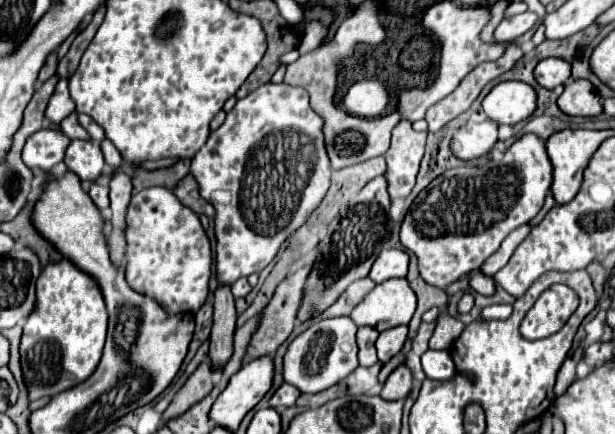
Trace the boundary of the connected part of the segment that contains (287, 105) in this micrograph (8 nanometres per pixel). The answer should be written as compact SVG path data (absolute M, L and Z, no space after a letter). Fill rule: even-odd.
M265 83L257 91L239 99L237 105L227 113L223 125L213 131L207 143L197 151L191 161L191 175L201 183L201 197L215 207L215 275L219 285L231 287L239 277L259 273L277 255L281 243L299 229L307 217L323 201L329 181L331 167L325 155L325 143L321 135L321 117L309 107L309 95L301 87L289 87L285 83ZM217 191L229 191L231 203L221 205L211 199Z

